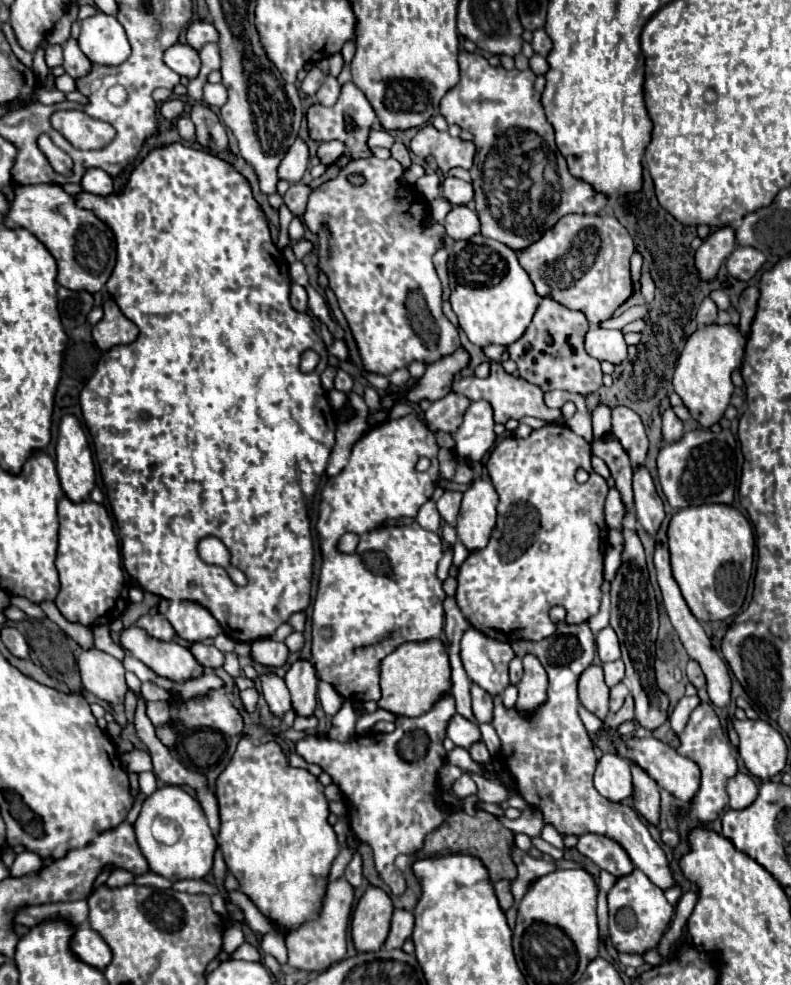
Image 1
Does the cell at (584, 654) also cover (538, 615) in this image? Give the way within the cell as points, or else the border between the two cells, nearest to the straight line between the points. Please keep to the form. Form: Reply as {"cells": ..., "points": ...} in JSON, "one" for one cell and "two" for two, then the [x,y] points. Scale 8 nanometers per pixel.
{"cells":"two","points":[[535,643],[537,641],[545,640],[547,637],[550,637],[556,631],[556,625],[553,623],[552,616]]}

